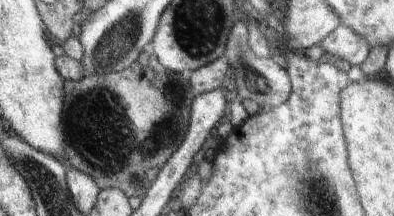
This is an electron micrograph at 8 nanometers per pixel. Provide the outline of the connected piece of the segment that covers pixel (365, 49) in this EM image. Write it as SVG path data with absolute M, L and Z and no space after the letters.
M341 23L321 44L326 56L333 60L343 59L351 66L360 66L368 58L370 50L367 42L359 37L359 34Z

